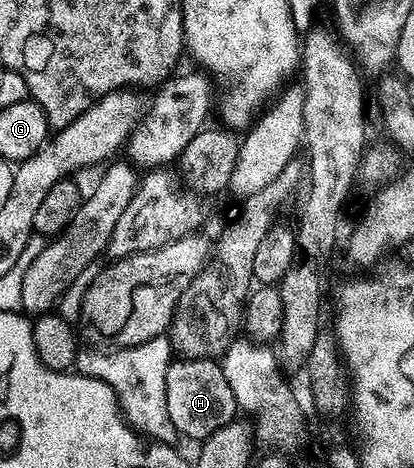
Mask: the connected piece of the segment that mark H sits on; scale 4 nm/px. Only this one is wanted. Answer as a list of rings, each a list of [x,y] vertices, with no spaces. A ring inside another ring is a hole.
[[[175,357],[166,373],[166,391],[168,416],[172,416],[172,424],[176,424],[183,439],[201,440],[212,436],[216,428],[224,428],[224,424],[233,422],[240,410],[228,379],[214,358]]]

